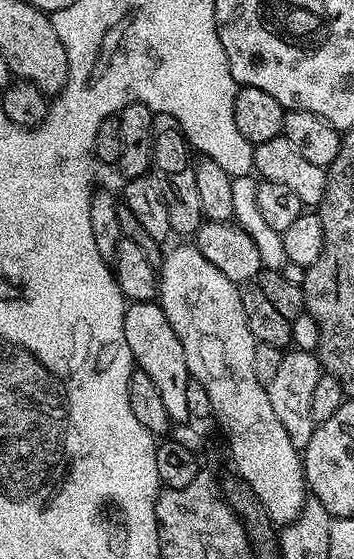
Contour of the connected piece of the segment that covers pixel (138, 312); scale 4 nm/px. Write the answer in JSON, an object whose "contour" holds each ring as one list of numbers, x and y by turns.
{"contour":[[159,301,131,303,124,311,124,327,133,363,154,380,173,423,187,423,190,415,186,408,186,384,190,375,186,368,186,352,182,352,182,340,178,340,174,328,170,328,170,320,166,320,166,312]]}

